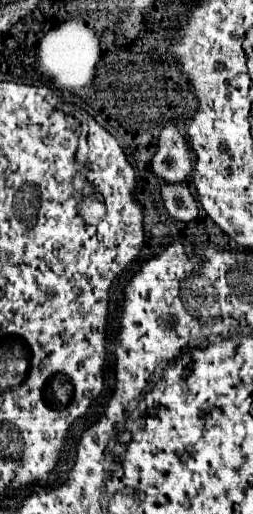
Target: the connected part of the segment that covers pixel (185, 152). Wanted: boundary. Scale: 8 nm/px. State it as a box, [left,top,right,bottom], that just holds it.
[151,119,193,183]

